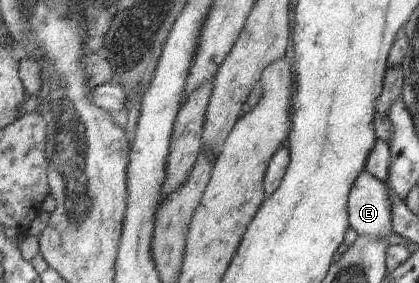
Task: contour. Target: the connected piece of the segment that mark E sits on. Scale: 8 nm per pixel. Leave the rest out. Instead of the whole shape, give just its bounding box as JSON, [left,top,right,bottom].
[346,170,393,240]

